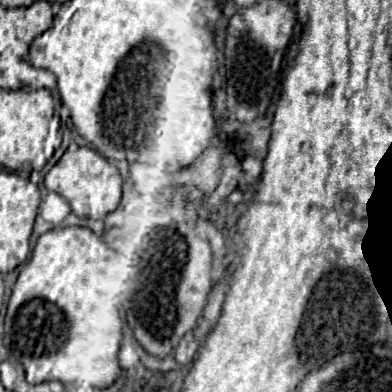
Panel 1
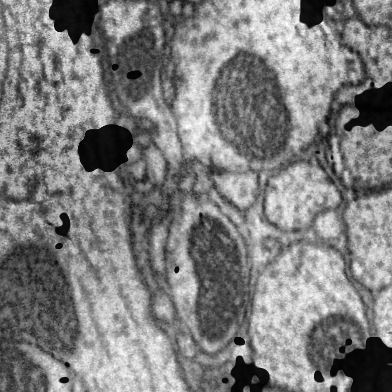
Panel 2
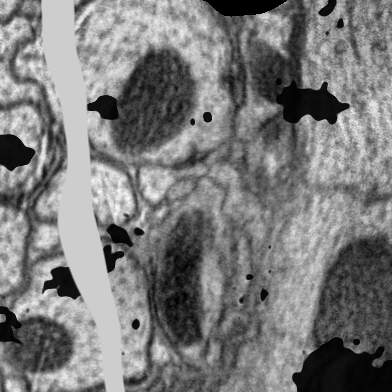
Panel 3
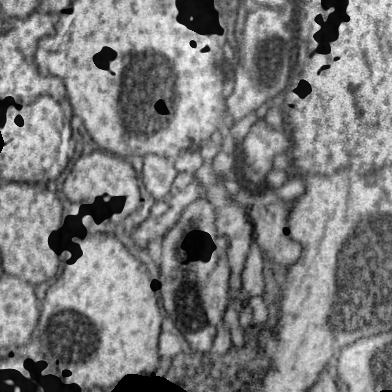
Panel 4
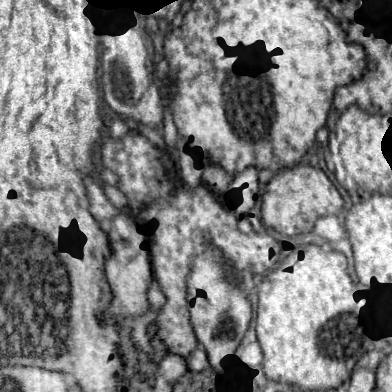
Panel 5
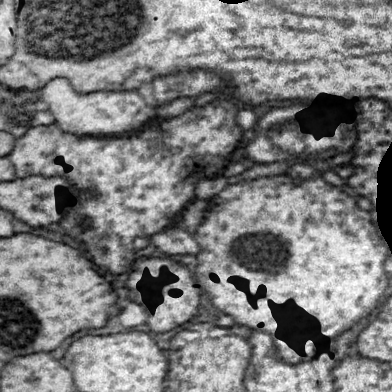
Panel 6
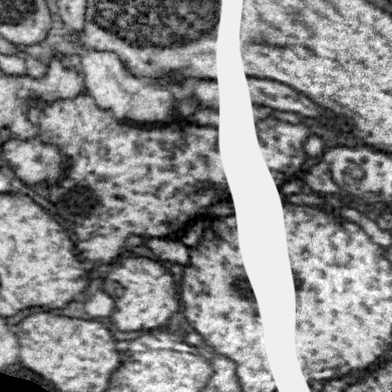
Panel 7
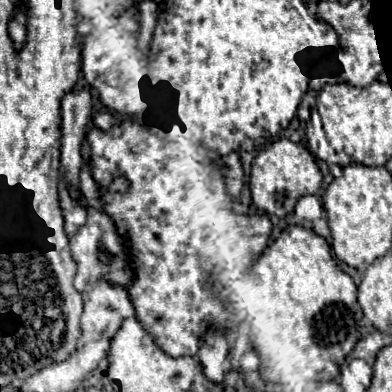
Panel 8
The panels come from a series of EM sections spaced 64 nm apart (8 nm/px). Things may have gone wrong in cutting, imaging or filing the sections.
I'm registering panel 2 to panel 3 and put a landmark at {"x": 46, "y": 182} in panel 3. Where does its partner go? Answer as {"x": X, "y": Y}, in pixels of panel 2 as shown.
{"x": 330, "y": 176}

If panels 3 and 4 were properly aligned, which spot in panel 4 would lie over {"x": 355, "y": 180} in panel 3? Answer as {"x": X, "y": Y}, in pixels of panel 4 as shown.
{"x": 351, "y": 162}

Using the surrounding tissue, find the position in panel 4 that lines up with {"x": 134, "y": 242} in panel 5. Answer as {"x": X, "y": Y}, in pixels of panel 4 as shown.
{"x": 271, "y": 219}

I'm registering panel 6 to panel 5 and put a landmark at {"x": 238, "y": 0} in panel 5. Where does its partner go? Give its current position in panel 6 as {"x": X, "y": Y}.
{"x": 359, "y": 252}

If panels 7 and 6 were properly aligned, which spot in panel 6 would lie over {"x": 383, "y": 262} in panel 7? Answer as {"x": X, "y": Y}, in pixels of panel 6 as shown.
{"x": 353, "y": 206}

